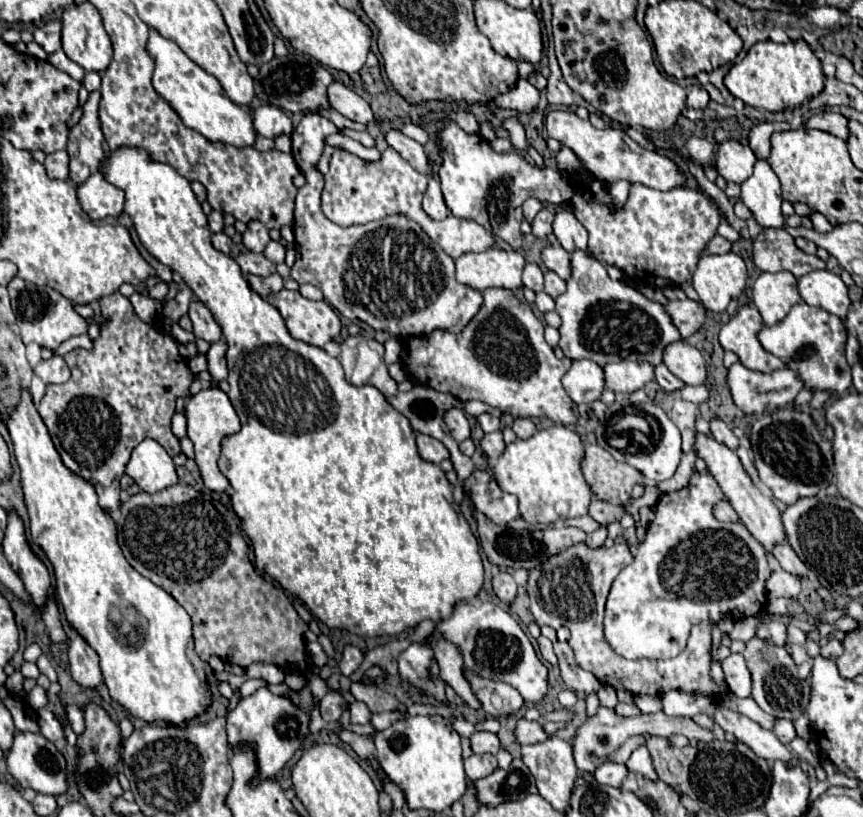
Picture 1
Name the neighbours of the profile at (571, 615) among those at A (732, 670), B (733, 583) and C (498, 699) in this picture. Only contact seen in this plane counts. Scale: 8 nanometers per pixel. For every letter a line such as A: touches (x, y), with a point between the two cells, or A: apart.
A: touches (727, 684)
B: touches (640, 658)
C: apart

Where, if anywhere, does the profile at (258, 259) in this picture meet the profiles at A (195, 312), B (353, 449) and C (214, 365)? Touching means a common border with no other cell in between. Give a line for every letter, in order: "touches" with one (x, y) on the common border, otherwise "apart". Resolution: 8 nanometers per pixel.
A: apart
B: touches (239, 266)
C: apart

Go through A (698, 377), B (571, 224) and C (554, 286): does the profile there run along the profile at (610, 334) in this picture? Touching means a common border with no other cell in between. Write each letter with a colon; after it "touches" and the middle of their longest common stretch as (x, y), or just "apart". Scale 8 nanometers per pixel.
A: touches (667, 347)
B: touches (583, 252)
C: touches (563, 293)

